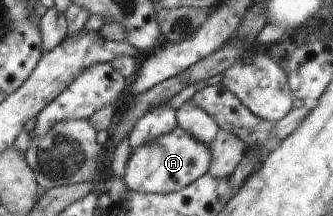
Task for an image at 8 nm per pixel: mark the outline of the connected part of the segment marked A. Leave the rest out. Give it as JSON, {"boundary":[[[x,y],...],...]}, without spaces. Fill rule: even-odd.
{"boundary":[[[177,126],[173,132],[132,150],[123,180],[127,189],[133,193],[175,193],[208,173],[209,166],[210,146],[197,142],[191,134],[185,133]]]}

